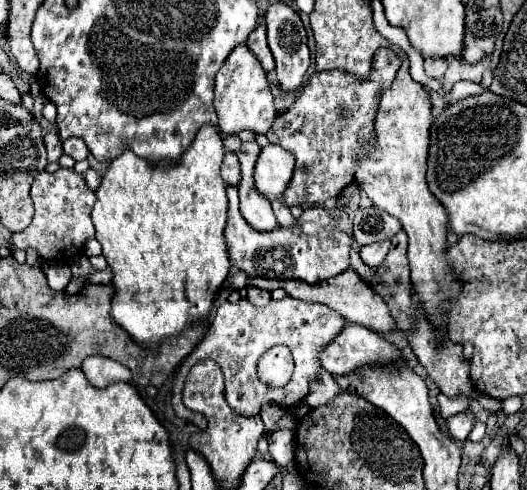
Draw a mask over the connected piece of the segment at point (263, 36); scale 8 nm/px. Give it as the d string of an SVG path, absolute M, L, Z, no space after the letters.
M263 22L249 34L247 46L249 46L249 50L257 56L257 60L261 62L261 66L263 66L265 72L271 72L271 70L275 68L273 54L271 54L269 46L267 46L267 28L265 28Z

